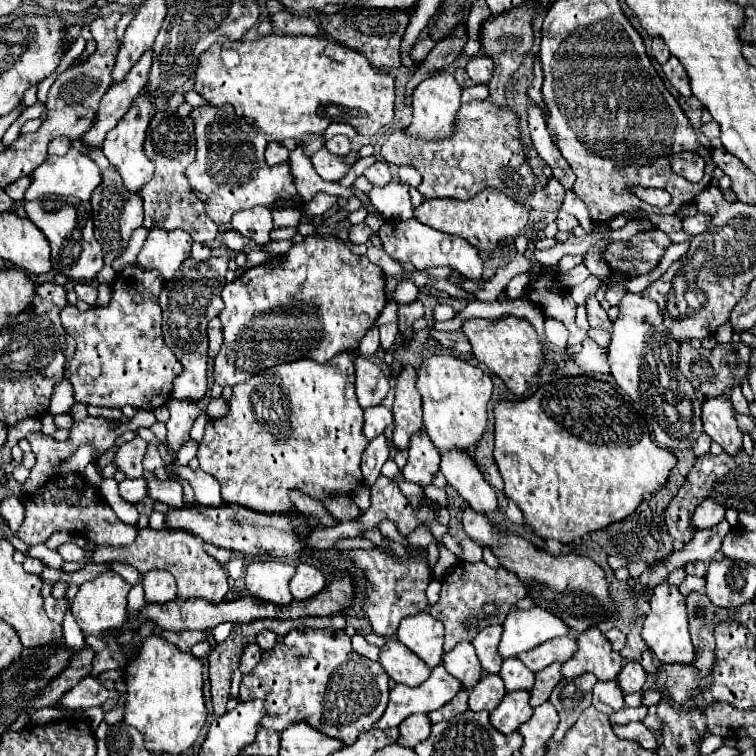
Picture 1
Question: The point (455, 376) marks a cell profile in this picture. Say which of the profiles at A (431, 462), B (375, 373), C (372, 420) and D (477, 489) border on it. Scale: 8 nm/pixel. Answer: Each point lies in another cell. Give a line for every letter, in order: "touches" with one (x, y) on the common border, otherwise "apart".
A: touches (431, 440)
B: apart
C: apart
D: touches (457, 450)

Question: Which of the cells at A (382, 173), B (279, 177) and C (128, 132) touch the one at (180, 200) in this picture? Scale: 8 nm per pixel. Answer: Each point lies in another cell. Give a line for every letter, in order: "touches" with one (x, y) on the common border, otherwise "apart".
A: apart
B: touches (195, 153)
C: touches (145, 154)

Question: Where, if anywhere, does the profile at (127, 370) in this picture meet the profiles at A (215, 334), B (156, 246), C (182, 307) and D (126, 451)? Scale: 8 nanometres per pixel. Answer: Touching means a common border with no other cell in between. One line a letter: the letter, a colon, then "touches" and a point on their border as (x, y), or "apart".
A: apart
B: touches (151, 269)
C: touches (165, 341)
D: apart

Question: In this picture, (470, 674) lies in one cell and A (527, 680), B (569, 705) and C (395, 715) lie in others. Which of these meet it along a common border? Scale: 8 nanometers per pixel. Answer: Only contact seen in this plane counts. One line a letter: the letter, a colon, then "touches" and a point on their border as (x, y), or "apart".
A: apart
B: apart
C: touches (452, 675)

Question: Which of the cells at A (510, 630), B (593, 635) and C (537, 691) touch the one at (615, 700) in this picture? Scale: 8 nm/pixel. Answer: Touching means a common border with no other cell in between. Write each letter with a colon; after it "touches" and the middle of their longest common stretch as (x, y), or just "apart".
A: apart
B: touches (606, 680)
C: apart

